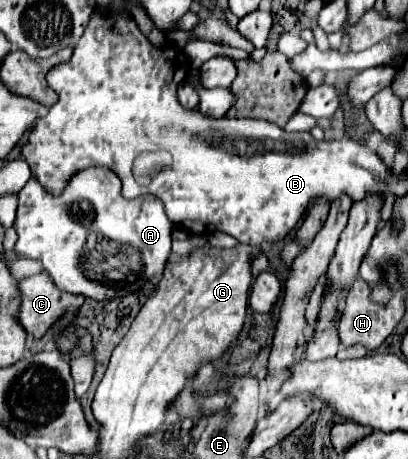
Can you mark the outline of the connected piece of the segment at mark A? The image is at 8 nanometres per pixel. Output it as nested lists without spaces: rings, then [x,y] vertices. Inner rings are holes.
[[[86,168],[78,172],[62,196],[48,194],[34,178],[22,188],[18,196],[18,216],[16,216],[16,254],[30,256],[42,262],[44,272],[48,272],[54,284],[68,294],[82,294],[92,300],[112,300],[116,296],[126,296],[136,292],[148,278],[160,276],[170,258],[172,246],[172,222],[164,214],[164,204],[160,198],[146,194],[136,200],[126,200],[120,194],[120,178],[108,168]],[[94,236],[98,240],[98,256],[90,256],[88,240]]]

